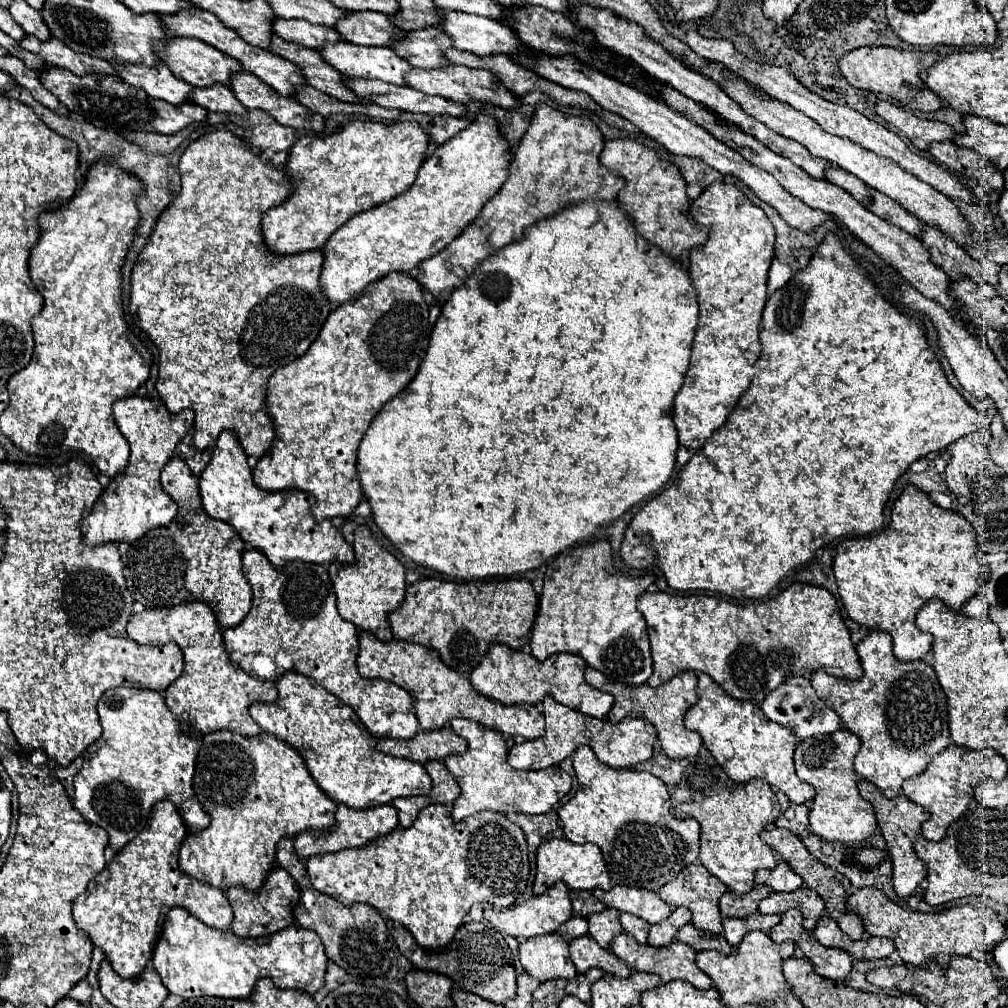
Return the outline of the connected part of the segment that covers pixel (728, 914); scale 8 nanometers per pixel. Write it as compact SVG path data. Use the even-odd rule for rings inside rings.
M758 886L754 888L750 894L734 894L734 892L726 892L720 898L720 912L724 918L746 918L758 912L758 904L762 898L768 896L768 888L766 886Z

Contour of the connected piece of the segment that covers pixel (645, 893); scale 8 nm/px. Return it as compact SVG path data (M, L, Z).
M614 886L608 892L596 888L596 890L592 890L592 894L604 906L616 908L618 912L634 914L634 916L646 920L648 924L658 924L664 918L668 918L672 912L672 908L666 906L666 902L662 902L658 898L658 894L650 892L650 890L638 890L638 888L630 888L630 886Z

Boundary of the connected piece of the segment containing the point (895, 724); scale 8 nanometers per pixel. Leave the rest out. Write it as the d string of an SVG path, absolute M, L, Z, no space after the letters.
M870 632L858 646L864 676L858 682L846 682L818 670L812 674L812 688L818 698L832 708L846 730L862 742L854 770L860 778L872 782L886 798L898 798L902 782L920 776L928 762L948 748L948 708L944 690L926 662L900 662L892 652L892 638L886 632Z

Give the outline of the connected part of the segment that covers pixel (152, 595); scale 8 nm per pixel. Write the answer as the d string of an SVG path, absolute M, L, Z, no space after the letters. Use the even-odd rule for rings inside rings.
M174 456L164 466L160 482L162 482L164 492L178 504L178 514L170 526L150 530L150 534L144 534L138 542L130 544L130 550L124 556L124 578L126 578L128 590L132 592L134 600L142 602L148 610L178 606L178 604L186 604L186 602L194 602L194 600L206 602L214 610L218 624L222 628L238 626L252 606L252 588L242 574L244 542L238 538L238 532L230 524L226 524L222 520L214 520L206 514L206 510L202 510L198 482L190 474L188 466L178 456Z

